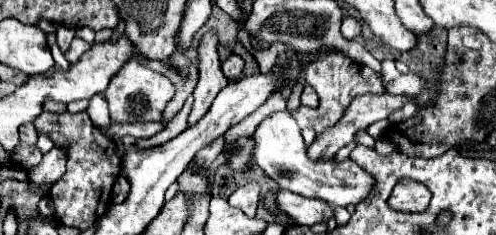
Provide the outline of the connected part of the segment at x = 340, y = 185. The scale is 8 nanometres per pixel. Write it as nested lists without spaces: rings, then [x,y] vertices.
[[[288,111],[276,113],[268,119],[264,119],[258,129],[254,131],[254,159],[256,165],[278,183],[280,189],[298,193],[302,197],[310,199],[322,199],[330,203],[332,207],[340,205],[358,205],[364,201],[372,191],[374,191],[374,177],[366,173],[362,167],[358,167],[352,159],[346,161],[336,161],[336,159],[326,159],[326,161],[312,161],[306,155],[306,145],[300,133],[300,127],[292,119]]]

